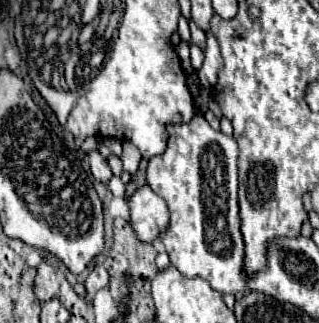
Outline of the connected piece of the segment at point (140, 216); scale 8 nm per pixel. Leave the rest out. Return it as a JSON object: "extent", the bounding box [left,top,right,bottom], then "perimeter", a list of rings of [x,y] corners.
{"extent":[128,186,170,244],"perimeter":[[[142,186],[128,200],[128,206],[130,206],[130,224],[136,236],[142,242],[150,244],[160,242],[170,222],[170,212],[166,202],[158,194],[154,194],[150,186]]]}

